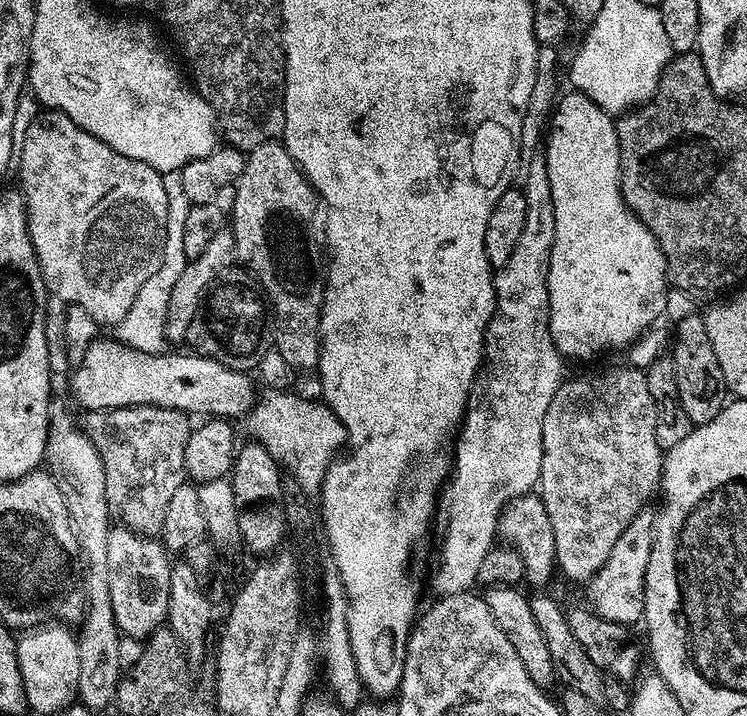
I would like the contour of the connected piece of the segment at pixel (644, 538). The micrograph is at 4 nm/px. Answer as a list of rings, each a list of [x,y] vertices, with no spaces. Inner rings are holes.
[[[644,507],[634,518],[634,522],[630,522],[630,526],[626,526],[626,530],[622,530],[622,535],[618,537],[618,542],[614,542],[614,547],[610,550],[610,558],[606,558],[602,570],[598,570],[598,574],[588,581],[586,585],[586,591],[588,591],[587,607],[598,613],[602,618],[625,626],[641,623],[644,615],[644,579],[646,578],[646,565],[650,562],[652,525],[655,523],[656,512],[651,507]]]

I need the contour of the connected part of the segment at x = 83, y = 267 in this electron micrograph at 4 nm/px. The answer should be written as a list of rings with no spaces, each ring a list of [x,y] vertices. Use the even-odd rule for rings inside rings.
[[[51,110],[41,111],[41,116],[37,120],[32,120],[28,124],[28,129],[24,132],[24,141],[18,144],[18,168],[20,164],[20,184],[19,191],[24,193],[24,208],[28,212],[28,233],[34,246],[34,254],[38,258],[40,273],[44,279],[44,287],[49,293],[52,292],[60,300],[65,300],[65,305],[81,308],[90,314],[90,318],[96,320],[97,325],[115,326],[122,318],[126,318],[126,310],[134,306],[134,298],[138,298],[138,290],[142,290],[154,270],[158,270],[165,263],[164,243],[168,240],[168,209],[170,203],[167,194],[163,190],[163,175],[156,172],[146,162],[138,162],[134,158],[126,158],[118,154],[106,142],[94,138],[86,130],[82,130],[66,114],[53,112]]]

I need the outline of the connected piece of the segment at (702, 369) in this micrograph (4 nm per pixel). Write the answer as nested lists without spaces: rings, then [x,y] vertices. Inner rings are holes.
[[[703,315],[684,316],[674,324],[674,335],[670,340],[670,359],[674,362],[674,374],[678,374],[678,398],[686,418],[695,426],[705,424],[724,409],[730,393],[722,378],[722,366],[714,355],[714,346],[710,346],[710,334],[706,334],[706,322]]]

